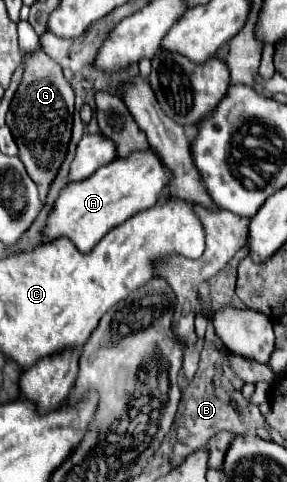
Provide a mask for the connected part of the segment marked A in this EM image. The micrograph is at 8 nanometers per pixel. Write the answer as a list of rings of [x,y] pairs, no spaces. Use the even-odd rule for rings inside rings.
[[[152,150],[132,152],[126,158],[116,158],[112,164],[96,170],[90,178],[70,182],[58,196],[54,210],[48,216],[44,238],[68,236],[80,252],[90,252],[108,230],[116,228],[136,212],[152,208],[170,182],[170,170]]]

